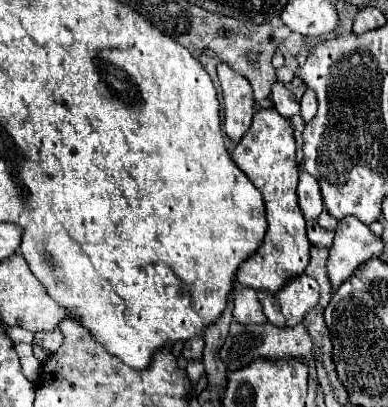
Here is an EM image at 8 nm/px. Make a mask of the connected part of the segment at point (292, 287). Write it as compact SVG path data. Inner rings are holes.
M303 274L301 278L289 282L279 294L279 304L281 312L287 318L287 326L297 326L301 324L307 314L317 306L319 302L319 284Z

